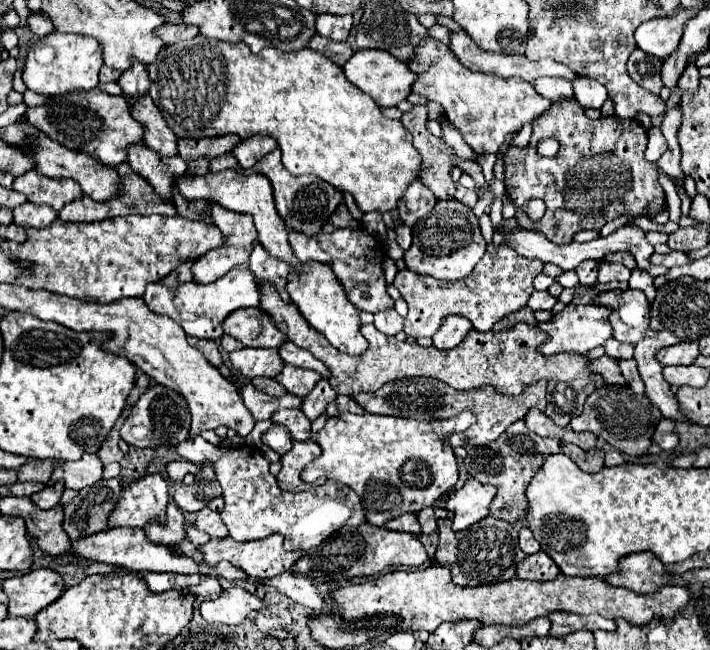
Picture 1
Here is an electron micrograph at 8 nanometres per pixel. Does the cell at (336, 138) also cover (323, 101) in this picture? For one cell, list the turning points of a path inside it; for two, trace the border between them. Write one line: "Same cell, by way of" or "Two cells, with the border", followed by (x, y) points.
Same cell, by way of (328, 120)

